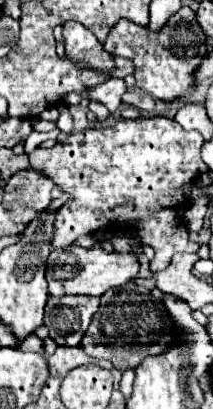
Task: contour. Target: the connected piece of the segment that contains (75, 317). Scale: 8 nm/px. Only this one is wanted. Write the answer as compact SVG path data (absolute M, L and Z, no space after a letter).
M49 297L45 307L45 327L49 329L49 335L57 345L79 345L97 309L97 297Z

